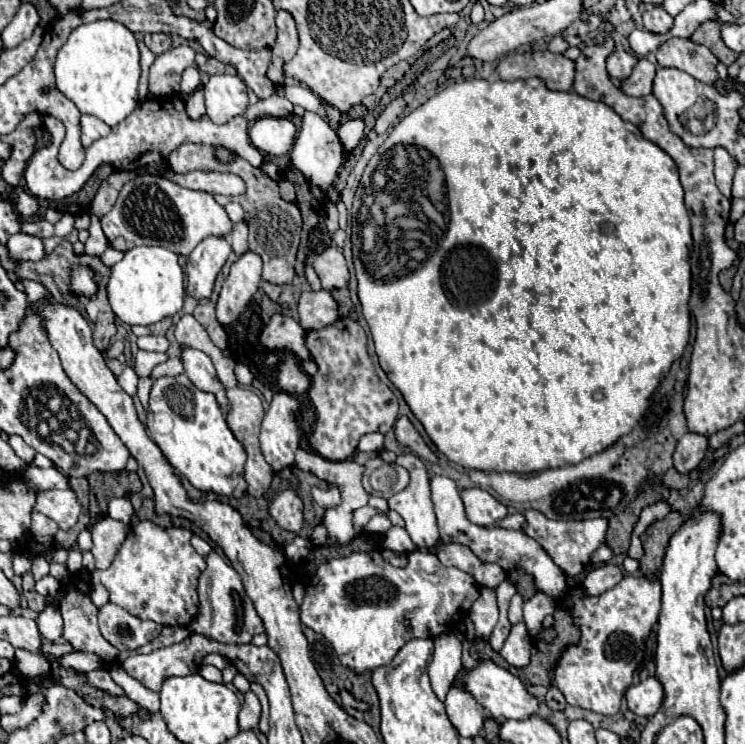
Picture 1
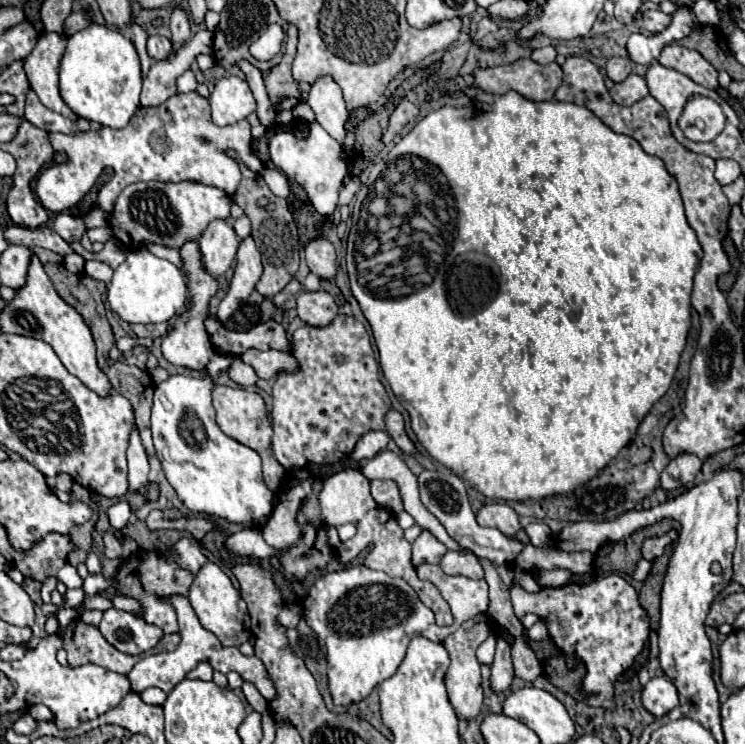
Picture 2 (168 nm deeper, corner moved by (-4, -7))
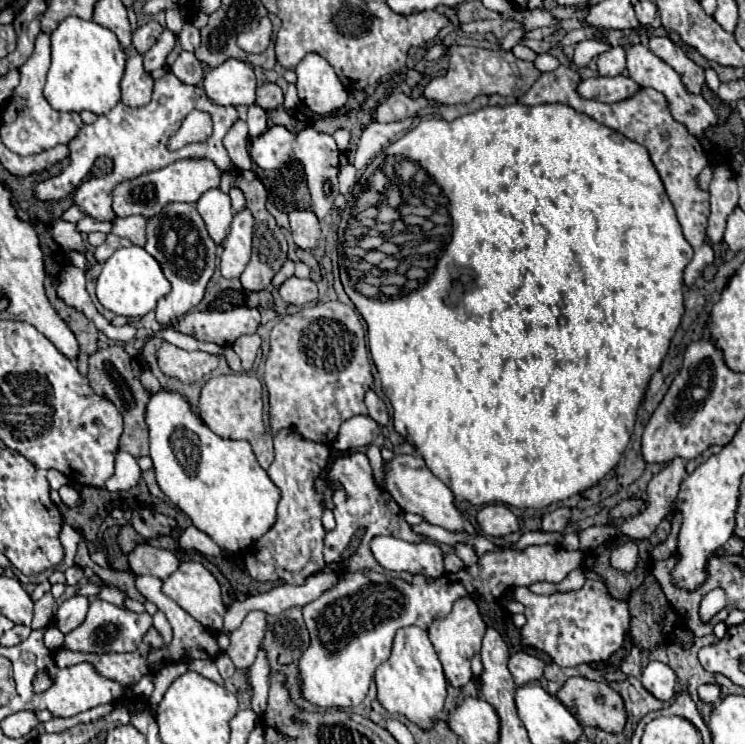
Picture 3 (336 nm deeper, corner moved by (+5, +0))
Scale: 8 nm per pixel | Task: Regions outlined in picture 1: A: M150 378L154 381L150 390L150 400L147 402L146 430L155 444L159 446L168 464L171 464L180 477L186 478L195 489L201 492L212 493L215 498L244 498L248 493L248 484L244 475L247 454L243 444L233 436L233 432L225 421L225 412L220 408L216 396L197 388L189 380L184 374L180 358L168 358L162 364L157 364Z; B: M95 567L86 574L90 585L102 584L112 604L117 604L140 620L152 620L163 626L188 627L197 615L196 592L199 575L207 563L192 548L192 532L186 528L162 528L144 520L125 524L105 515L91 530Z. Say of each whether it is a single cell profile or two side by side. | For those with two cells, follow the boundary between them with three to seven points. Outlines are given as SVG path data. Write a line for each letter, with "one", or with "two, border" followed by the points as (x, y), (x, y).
A: two, border (183, 373), (172, 376), (164, 375), (154, 379)
B: two, border (130, 525), (126, 538), (116, 551), (112, 561), (105, 568), (96, 569)

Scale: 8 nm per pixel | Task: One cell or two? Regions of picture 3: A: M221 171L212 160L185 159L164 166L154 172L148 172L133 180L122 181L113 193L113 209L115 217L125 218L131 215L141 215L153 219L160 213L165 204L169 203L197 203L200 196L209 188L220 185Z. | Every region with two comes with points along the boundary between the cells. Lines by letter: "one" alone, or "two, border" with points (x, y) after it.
A: one

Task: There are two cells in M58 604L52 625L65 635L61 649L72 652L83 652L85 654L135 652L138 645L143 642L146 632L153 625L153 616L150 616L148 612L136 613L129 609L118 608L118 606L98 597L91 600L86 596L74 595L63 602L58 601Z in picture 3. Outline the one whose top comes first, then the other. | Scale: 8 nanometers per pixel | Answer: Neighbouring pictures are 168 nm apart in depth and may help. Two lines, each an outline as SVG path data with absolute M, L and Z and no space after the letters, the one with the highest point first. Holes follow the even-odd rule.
M74 595L63 602L58 601L58 604L52 625L65 635L82 624L88 613L91 599L86 596Z
M95 597L91 600L82 624L65 634L61 649L85 654L135 652L152 625L153 616L146 611L143 613L132 612Z

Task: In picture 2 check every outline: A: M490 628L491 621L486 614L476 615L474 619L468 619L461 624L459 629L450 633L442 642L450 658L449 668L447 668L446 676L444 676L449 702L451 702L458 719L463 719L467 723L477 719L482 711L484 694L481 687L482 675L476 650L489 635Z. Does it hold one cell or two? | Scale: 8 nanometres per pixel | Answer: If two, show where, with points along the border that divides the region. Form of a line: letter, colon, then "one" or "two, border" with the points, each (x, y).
A: one

